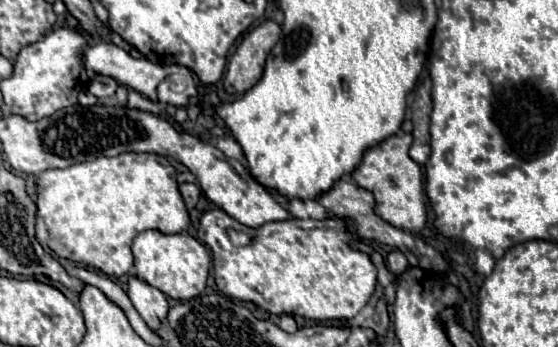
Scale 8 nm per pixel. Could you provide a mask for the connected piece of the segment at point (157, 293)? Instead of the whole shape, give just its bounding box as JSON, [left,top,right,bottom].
[127,276,169,330]

